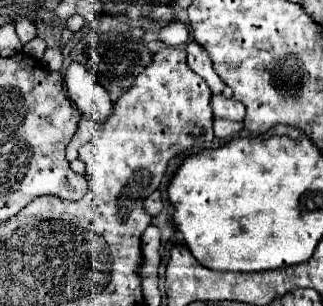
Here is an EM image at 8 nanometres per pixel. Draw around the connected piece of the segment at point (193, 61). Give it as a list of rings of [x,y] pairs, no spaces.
[[[190,42],[186,52],[188,52],[188,66],[190,66],[190,70],[206,80],[206,84],[212,90],[212,94],[220,94],[226,84],[222,84],[220,76],[214,72],[214,68],[210,64],[210,56],[206,56],[206,50],[202,50],[200,44]]]

